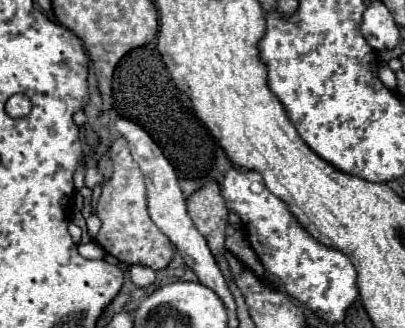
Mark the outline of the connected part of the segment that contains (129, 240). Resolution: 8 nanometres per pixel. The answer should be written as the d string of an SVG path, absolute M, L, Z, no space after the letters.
M113 144L109 148L109 156L113 160L113 176L103 186L97 216L101 218L101 230L95 238L97 244L105 248L111 256L127 264L143 264L153 270L163 270L173 260L173 246L169 238L151 222L147 214L147 198L145 198L145 184L139 166L133 162L129 146Z

